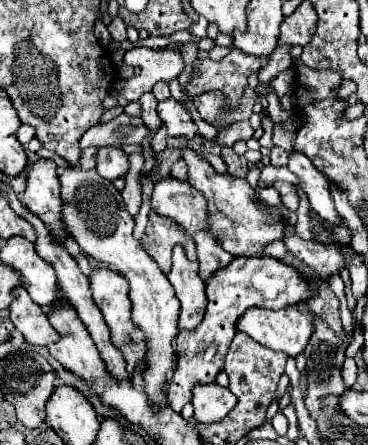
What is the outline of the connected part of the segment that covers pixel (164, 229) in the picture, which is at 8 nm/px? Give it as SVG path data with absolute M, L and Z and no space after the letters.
M152 210L146 226L146 234L142 238L142 246L158 262L164 274L168 274L170 270L170 256L176 244L184 246L190 260L196 260L196 246L190 234L186 234L184 230L178 230L178 224L174 220L158 216Z

